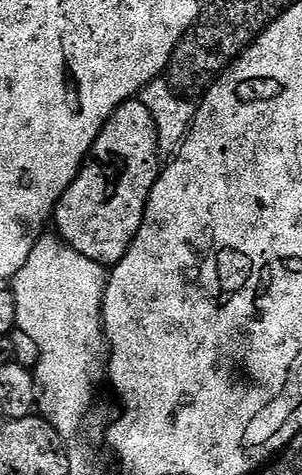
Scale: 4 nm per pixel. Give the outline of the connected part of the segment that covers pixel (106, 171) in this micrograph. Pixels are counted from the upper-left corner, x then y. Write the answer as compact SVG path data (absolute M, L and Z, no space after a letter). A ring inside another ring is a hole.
M140 99L124 102L108 119L108 123L104 123L96 143L90 148L90 154L82 162L76 179L58 201L52 218L53 228L58 228L55 229L57 236L76 251L80 251L80 255L96 263L107 267L119 265L128 247L132 247L136 231L140 231L150 192L160 172L158 160L158 132L152 113L148 111L148 107L144 107Z

